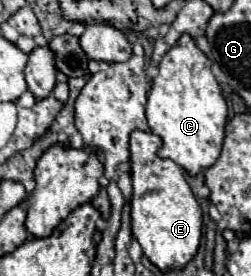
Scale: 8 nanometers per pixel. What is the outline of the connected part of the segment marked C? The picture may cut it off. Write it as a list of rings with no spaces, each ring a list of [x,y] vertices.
[[[183,34],[159,64],[159,74],[147,100],[147,122],[151,132],[163,140],[159,156],[173,160],[189,176],[197,176],[217,162],[225,138],[227,104],[211,72],[211,60],[195,46],[189,34]]]

